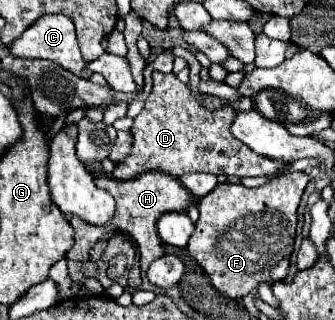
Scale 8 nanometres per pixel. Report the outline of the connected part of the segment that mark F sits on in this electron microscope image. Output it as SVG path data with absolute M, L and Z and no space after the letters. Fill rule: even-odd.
M289 172L275 176L259 188L245 188L243 184L217 184L213 192L197 202L199 220L195 222L195 232L189 238L187 252L203 268L219 294L231 300L241 300L243 296L255 292L261 282L273 284L285 280L295 242L297 208L307 182L309 176L305 172ZM233 226L243 226L245 238L239 242L221 240L225 238L223 232Z

